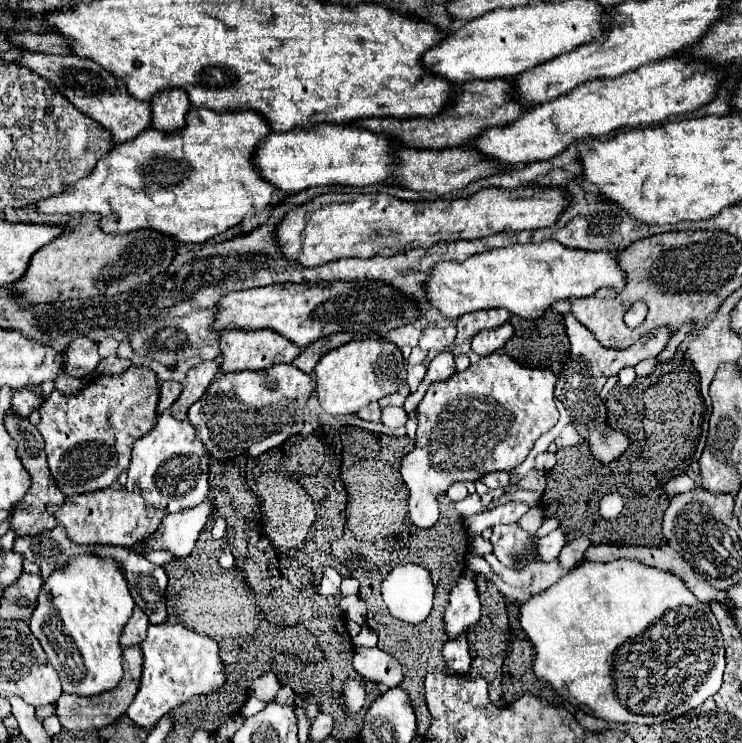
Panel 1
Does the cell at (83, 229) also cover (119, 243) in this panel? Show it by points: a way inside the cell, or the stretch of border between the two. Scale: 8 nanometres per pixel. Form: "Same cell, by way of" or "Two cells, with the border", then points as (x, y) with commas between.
Same cell, by way of (93, 245)

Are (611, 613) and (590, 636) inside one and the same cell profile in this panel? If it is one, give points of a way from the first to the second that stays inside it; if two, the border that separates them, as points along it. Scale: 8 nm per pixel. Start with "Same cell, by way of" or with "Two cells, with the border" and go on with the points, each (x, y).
Same cell, by way of (608, 631)

